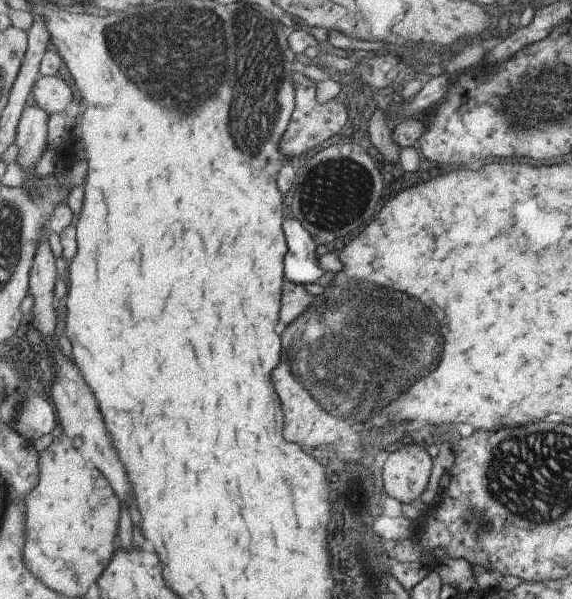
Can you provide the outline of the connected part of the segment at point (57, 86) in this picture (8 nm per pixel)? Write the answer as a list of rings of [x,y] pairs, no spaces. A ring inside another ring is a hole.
[[[43,76],[34,85],[32,96],[35,104],[43,111],[56,115],[75,108],[78,101],[74,96],[75,88],[70,87],[64,79],[55,76]]]

